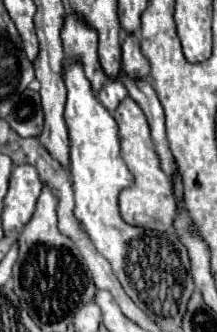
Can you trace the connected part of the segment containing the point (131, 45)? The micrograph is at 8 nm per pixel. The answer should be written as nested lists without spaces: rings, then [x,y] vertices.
[[[126,35],[122,43],[122,71],[130,79],[146,79],[150,75],[150,63],[140,51],[138,39],[134,35]]]

